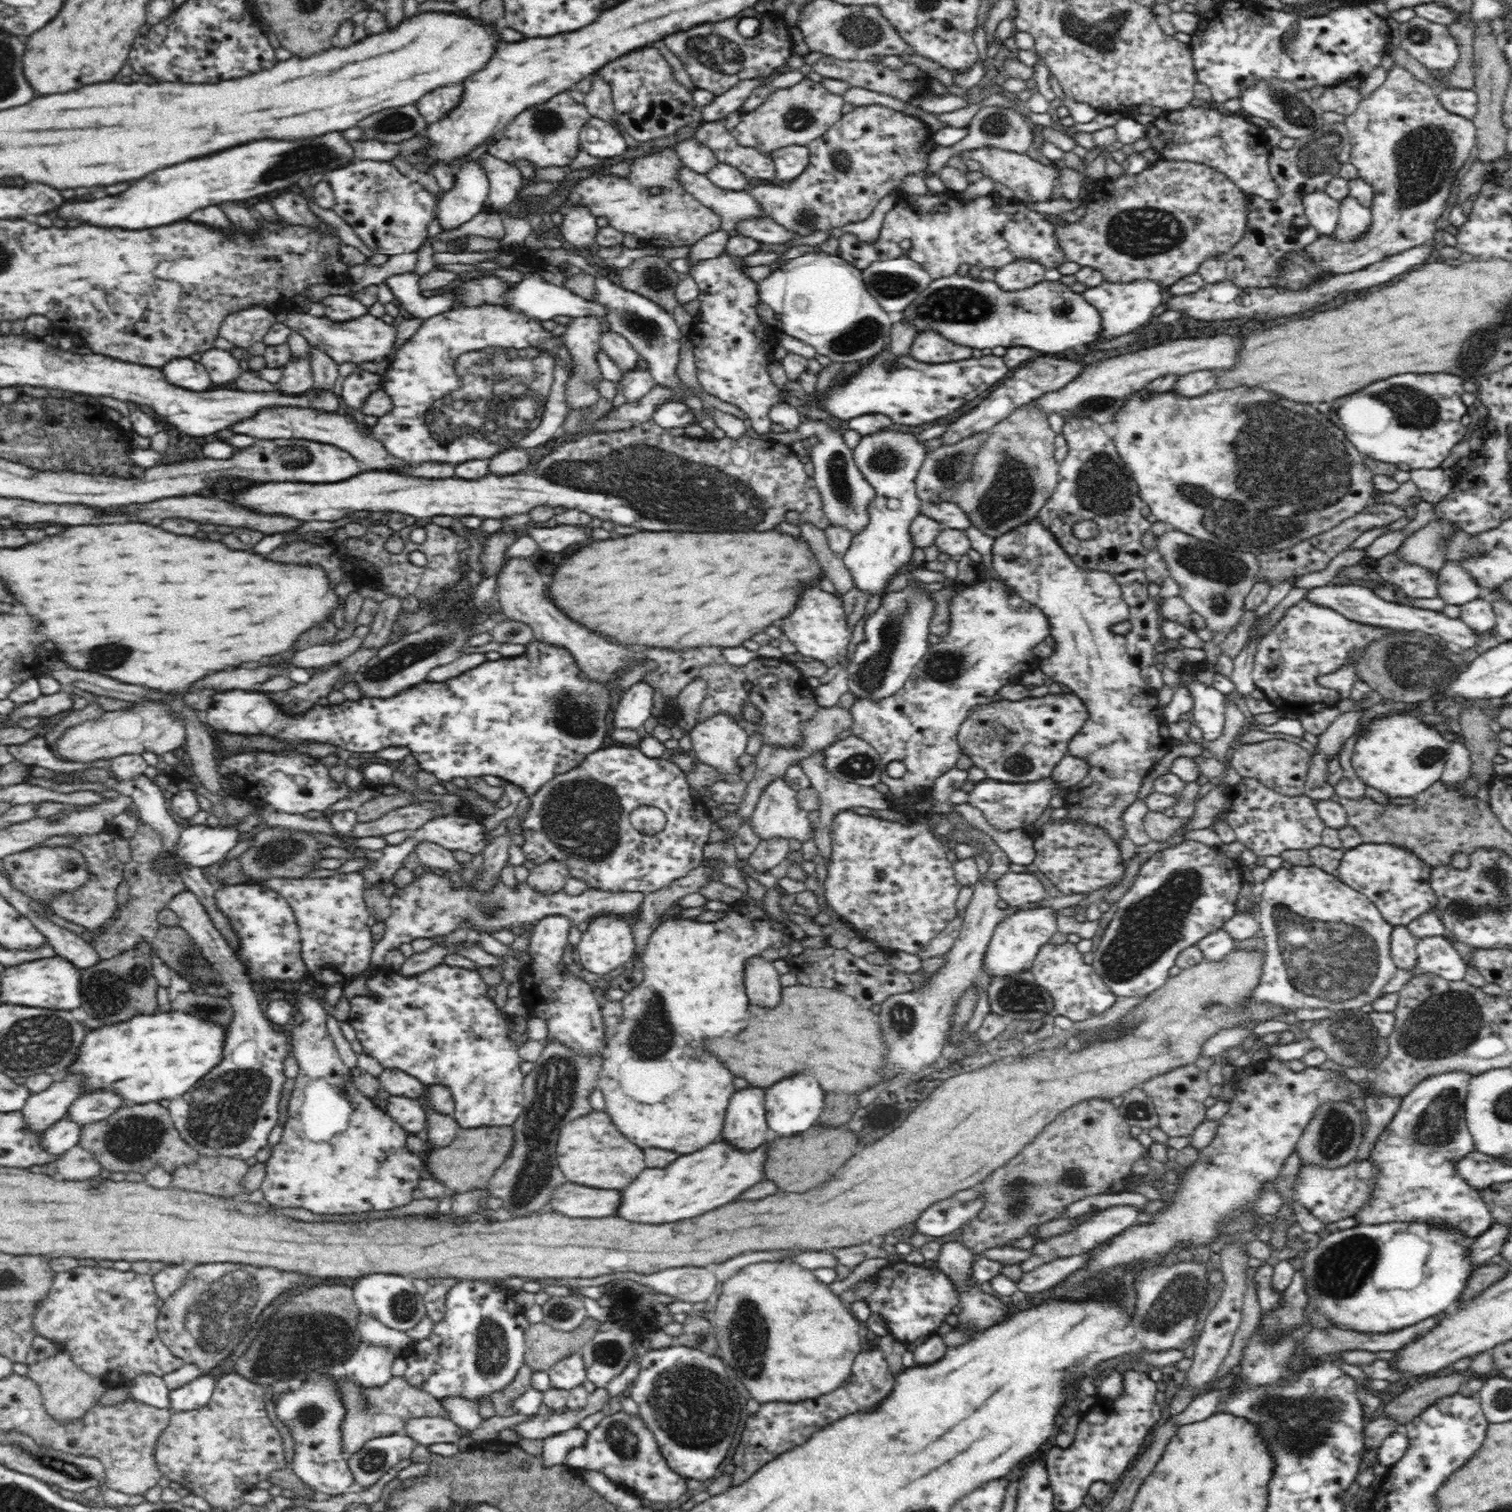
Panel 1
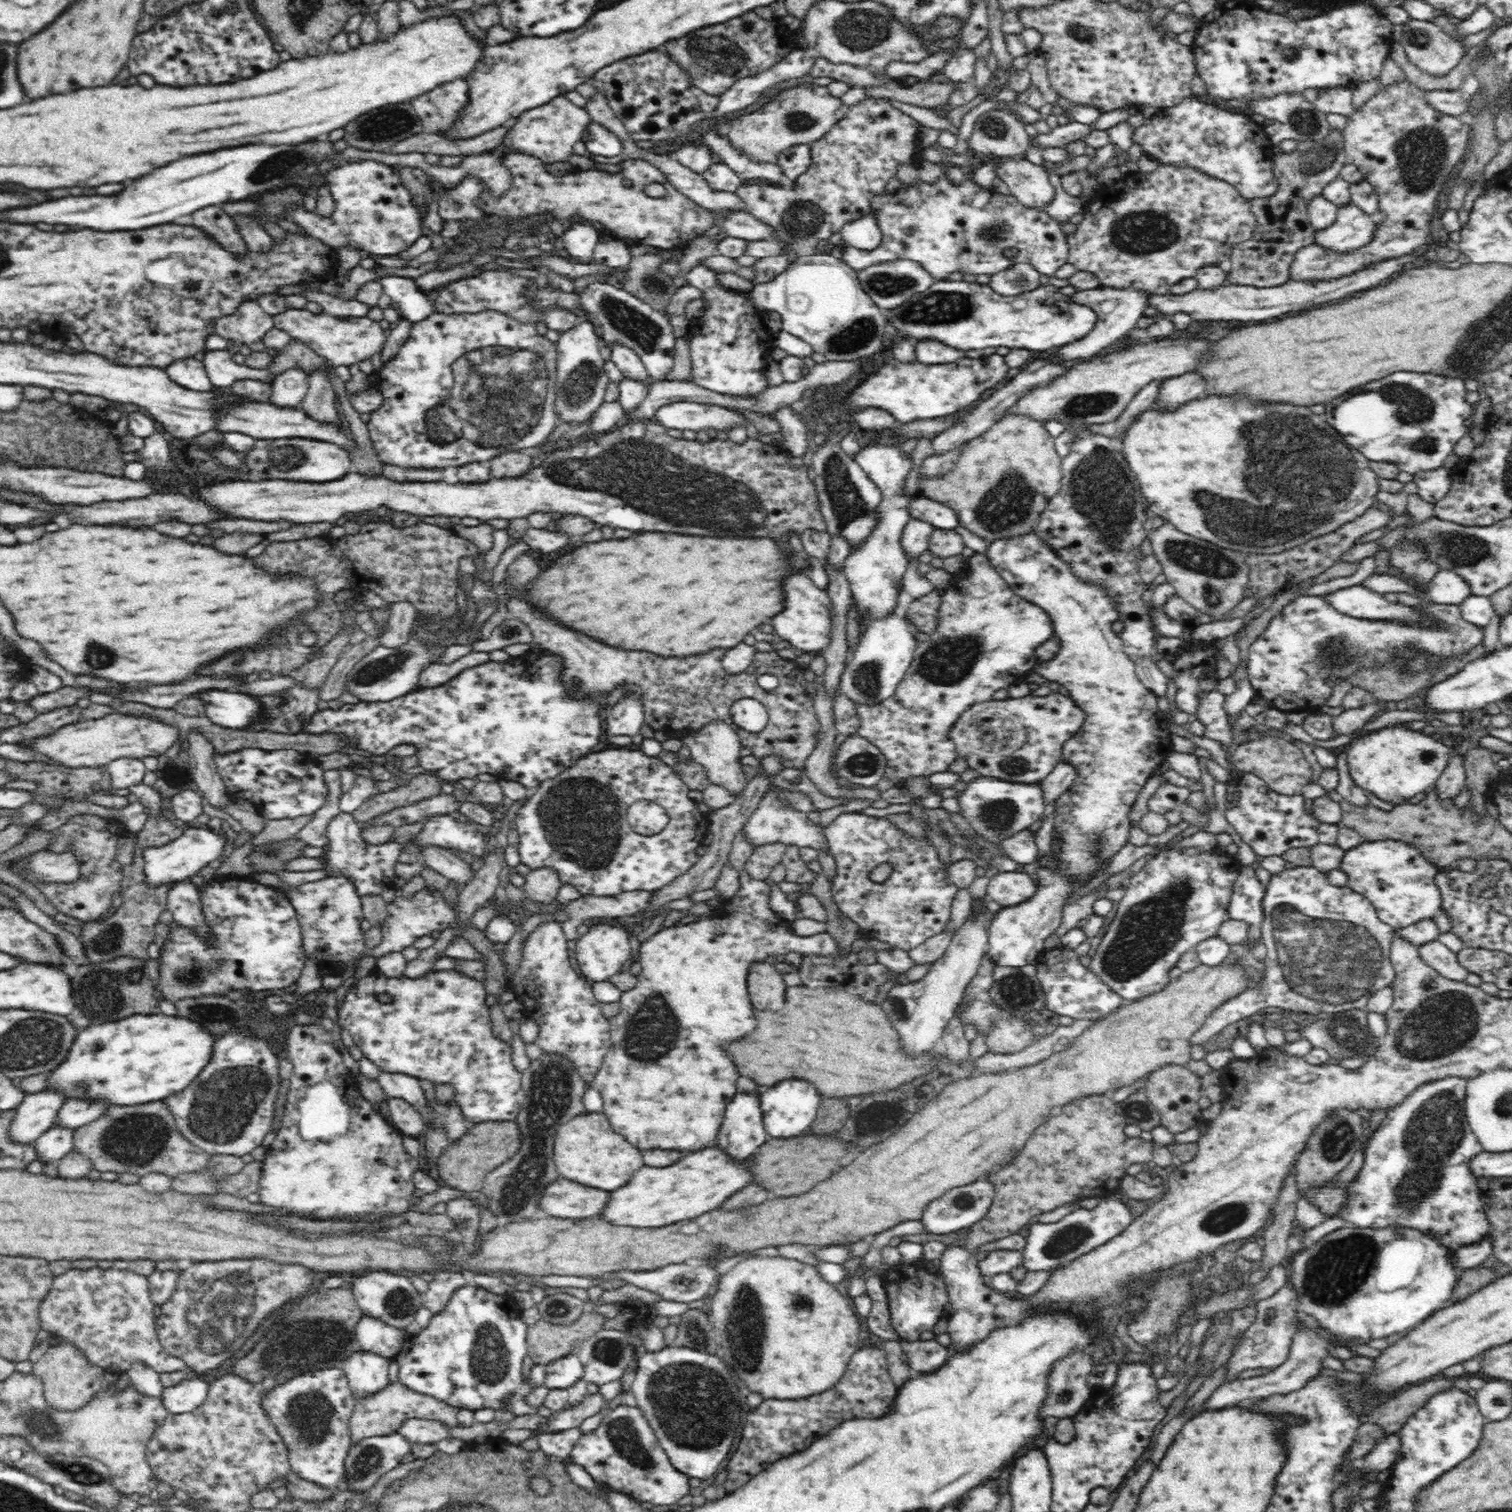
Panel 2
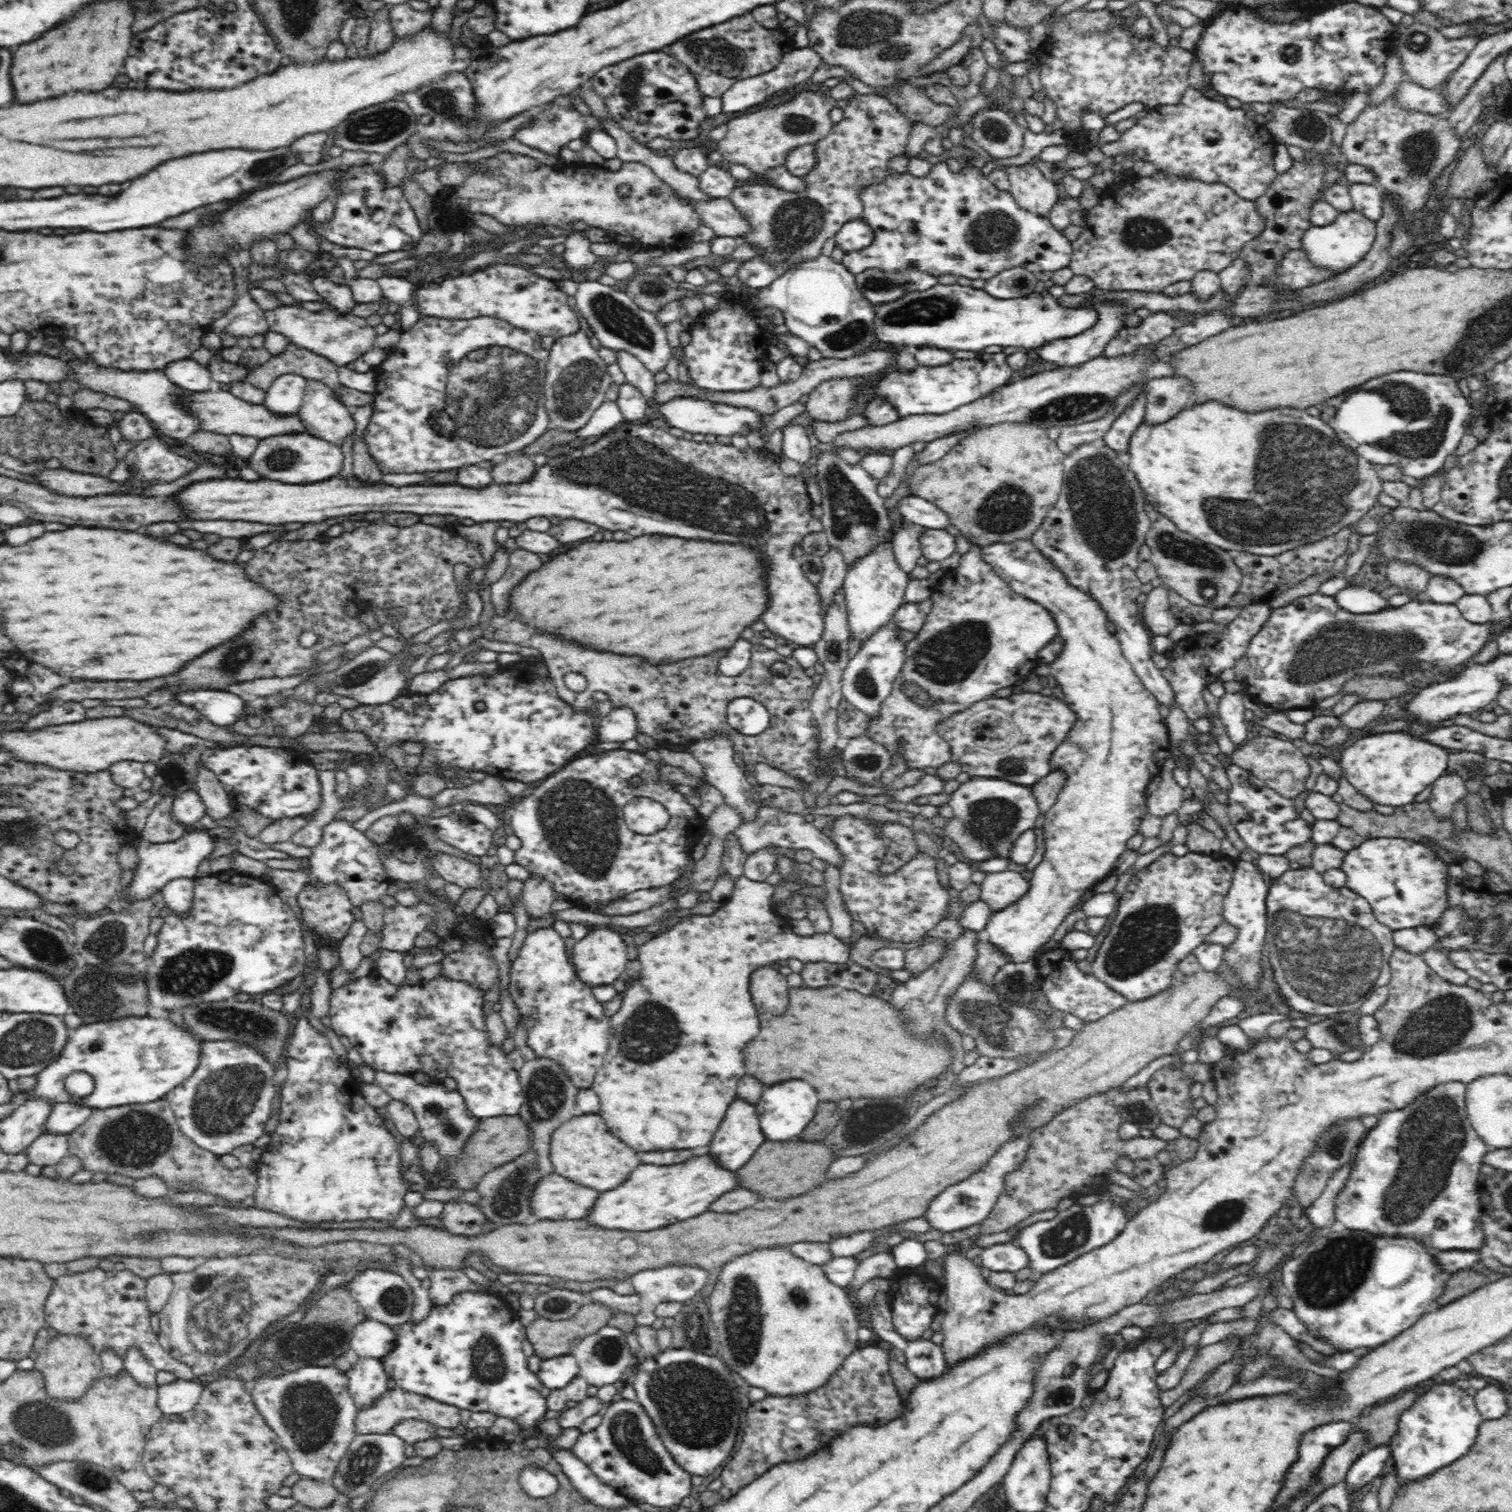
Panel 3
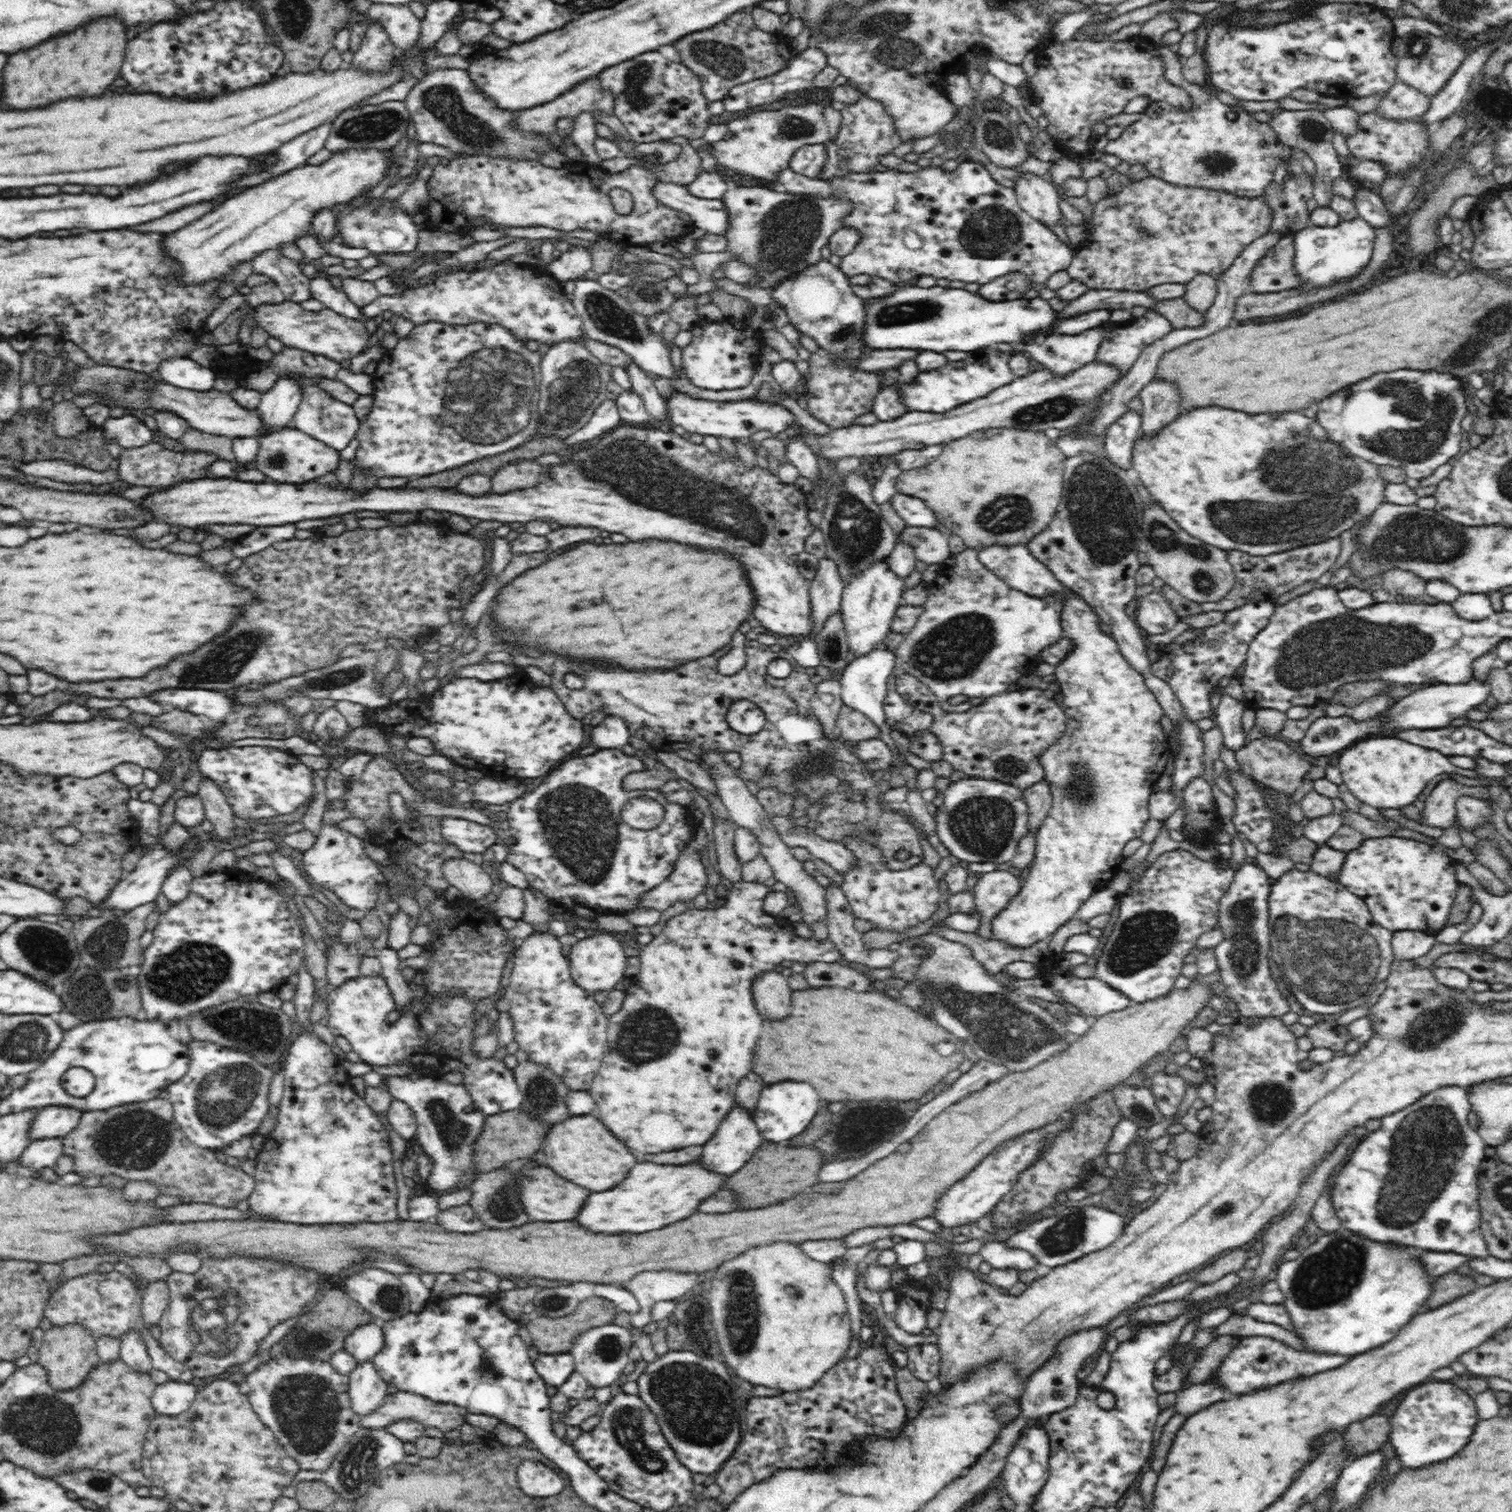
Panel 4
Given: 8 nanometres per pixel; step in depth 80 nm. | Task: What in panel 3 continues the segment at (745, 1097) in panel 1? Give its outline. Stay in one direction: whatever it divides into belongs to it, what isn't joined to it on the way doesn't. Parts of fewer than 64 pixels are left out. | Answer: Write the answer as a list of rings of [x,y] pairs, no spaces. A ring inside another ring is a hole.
[[[736,1100],[730,1104],[714,1140],[710,1142],[710,1150],[714,1150],[730,1170],[738,1170],[752,1158],[764,1140],[756,1108],[744,1100]]]

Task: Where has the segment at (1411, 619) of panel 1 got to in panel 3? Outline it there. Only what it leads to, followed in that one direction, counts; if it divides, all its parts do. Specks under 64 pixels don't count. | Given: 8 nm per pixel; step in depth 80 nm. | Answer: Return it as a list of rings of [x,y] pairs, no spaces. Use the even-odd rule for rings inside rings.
[[[1350,585],[1335,594],[1338,607],[1353,614],[1371,614],[1388,609],[1388,601],[1381,598],[1375,590]]]

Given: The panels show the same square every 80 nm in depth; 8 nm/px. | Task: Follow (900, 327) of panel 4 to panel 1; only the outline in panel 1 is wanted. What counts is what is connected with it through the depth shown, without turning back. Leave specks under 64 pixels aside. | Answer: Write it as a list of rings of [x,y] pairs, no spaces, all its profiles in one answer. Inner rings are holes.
[[[957,276],[938,278],[922,291],[914,300],[901,311],[904,322],[918,326],[938,326],[942,334],[950,334],[954,342],[966,342],[966,346],[982,348],[996,348],[996,346],[1028,347],[1039,350],[1041,353],[1051,353],[1052,356],[1059,352],[1072,350],[1076,344],[1084,347],[1094,342],[1102,330],[1102,320],[1098,310],[1082,297],[1082,293],[1073,292],[1068,285],[1062,282],[1042,282],[1019,291],[1005,291],[998,287],[996,282],[972,279],[970,276]]]

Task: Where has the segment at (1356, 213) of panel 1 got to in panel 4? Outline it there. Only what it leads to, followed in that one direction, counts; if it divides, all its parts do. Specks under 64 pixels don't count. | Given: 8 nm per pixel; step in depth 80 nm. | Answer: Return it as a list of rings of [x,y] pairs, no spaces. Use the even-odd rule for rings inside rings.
[[[1360,217],[1342,220],[1336,227],[1312,226],[1292,234],[1294,241],[1293,269],[1301,285],[1294,287],[1298,293],[1317,291],[1324,287],[1342,286],[1358,278],[1372,258],[1375,246],[1375,229]]]

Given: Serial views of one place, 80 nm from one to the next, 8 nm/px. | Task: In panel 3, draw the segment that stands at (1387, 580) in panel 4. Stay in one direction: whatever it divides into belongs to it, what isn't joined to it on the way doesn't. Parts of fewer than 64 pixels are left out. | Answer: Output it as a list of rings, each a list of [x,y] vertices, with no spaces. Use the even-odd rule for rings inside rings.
[[[1394,559],[1386,565],[1386,580],[1390,581],[1390,586],[1396,586],[1400,592],[1421,594],[1427,589],[1431,577],[1426,569],[1414,563]]]

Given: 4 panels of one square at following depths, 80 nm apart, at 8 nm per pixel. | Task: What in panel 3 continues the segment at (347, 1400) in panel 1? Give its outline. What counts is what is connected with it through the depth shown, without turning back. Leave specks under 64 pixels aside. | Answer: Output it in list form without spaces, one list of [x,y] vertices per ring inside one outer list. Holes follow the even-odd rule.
[[[397,1386],[381,1394],[372,1406],[360,1409],[357,1412],[355,1418],[356,1434],[391,1433],[394,1426],[398,1425],[398,1422],[408,1419],[426,1421],[436,1428],[440,1427],[443,1429],[446,1429],[446,1427],[454,1427],[454,1429],[456,1429],[456,1426],[462,1424],[462,1421],[460,1421],[460,1409],[458,1407],[438,1402],[437,1400],[422,1396],[421,1394],[402,1390],[402,1387]]]

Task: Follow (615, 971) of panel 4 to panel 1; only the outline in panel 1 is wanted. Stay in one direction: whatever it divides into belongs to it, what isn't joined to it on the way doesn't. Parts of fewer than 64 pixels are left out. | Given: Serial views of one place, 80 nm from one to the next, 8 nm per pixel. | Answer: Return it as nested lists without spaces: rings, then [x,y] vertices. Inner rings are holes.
[[[600,916],[592,918],[586,931],[581,933],[580,942],[576,946],[575,959],[578,960],[586,971],[603,977],[618,967],[628,963],[635,952],[634,936],[626,920],[620,920],[616,916]]]

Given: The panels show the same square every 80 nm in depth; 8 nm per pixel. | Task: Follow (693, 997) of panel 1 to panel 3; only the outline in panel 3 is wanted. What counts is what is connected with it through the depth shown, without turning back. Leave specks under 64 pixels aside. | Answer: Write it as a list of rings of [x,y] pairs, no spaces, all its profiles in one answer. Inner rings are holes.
[[[742,874],[734,882],[734,890],[732,896],[722,902],[722,905],[709,915],[700,914],[688,914],[686,916],[678,917],[676,922],[668,932],[662,934],[659,932],[651,937],[651,939],[645,944],[639,946],[634,950],[634,955],[642,970],[640,972],[640,978],[634,981],[632,986],[625,992],[623,992],[621,1007],[618,1009],[618,1013],[609,1018],[610,1035],[609,1046],[606,1052],[604,1062],[601,1068],[595,1074],[593,1080],[593,1086],[591,1087],[598,1098],[600,1098],[600,1114],[602,1118],[606,1118],[606,1124],[610,1126],[610,1130],[614,1134],[618,1134],[618,1138],[622,1138],[630,1148],[634,1150],[640,1150],[640,1152],[654,1152],[654,1150],[682,1150],[682,1148],[698,1148],[698,1146],[708,1146],[714,1138],[714,1132],[718,1130],[722,1118],[726,1116],[726,1110],[730,1106],[730,1102],[734,1102],[736,1098],[736,1084],[738,1080],[746,1074],[746,1070],[742,1070],[742,1054],[738,1054],[738,1046],[742,1046],[742,1042],[750,1042],[750,1038],[754,1038],[754,1034],[758,1034],[758,1026],[760,1026],[760,1020],[758,1020],[758,1012],[752,1004],[752,998],[750,998],[750,978],[752,974],[758,968],[771,967],[772,958],[778,956],[778,961],[788,961],[792,959],[794,955],[794,940],[798,940],[798,960],[804,964],[826,962],[830,964],[843,964],[848,962],[850,956],[850,949],[842,941],[834,937],[833,934],[818,934],[814,933],[812,936],[800,936],[795,933],[792,934],[788,928],[780,926],[780,920],[776,913],[772,912],[770,908],[770,898],[775,891],[774,885],[764,882],[756,882],[750,880]],[[754,926],[762,932],[766,932],[766,942],[778,942],[778,948],[770,944],[770,948],[738,948],[736,944],[730,946],[732,942],[738,942],[738,938],[732,940],[732,932],[738,928],[738,934],[734,932],[734,936],[740,936],[740,928],[742,930],[754,930]]]

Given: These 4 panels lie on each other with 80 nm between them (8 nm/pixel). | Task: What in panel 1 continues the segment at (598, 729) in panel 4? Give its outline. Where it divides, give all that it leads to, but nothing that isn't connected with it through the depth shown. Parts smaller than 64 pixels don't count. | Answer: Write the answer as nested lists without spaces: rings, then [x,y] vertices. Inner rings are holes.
[[[638,681],[617,698],[612,728],[635,730],[643,726],[652,711],[652,685]]]

